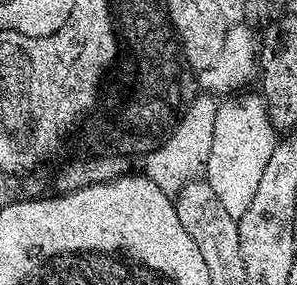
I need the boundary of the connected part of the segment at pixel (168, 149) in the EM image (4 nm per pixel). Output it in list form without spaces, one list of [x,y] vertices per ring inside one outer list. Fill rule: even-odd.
[[[200,93],[199,97],[194,101],[192,99],[186,105],[181,118],[170,132],[167,140],[157,146],[152,153],[146,155],[144,175],[151,179],[164,194],[176,195],[187,183],[198,179],[204,173],[211,153],[218,105],[214,95]]]

